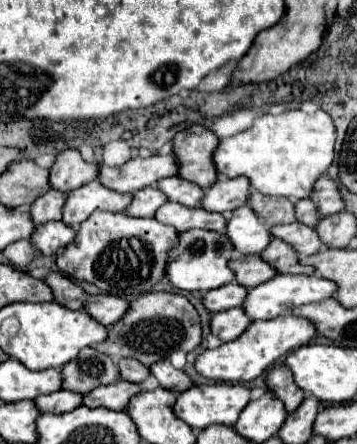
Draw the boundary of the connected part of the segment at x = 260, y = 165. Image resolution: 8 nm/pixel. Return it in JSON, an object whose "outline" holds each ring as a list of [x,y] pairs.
{"outline":[[[301,109],[285,111],[279,115],[265,113],[255,119],[253,127],[249,127],[243,133],[237,133],[233,137],[225,137],[219,141],[219,147],[215,151],[215,167],[225,177],[249,177],[251,185],[261,191],[263,195],[277,195],[277,197],[293,197],[293,199],[305,199],[313,193],[315,181],[329,169],[335,157],[335,125],[329,113],[323,109],[317,109],[313,113],[305,113]]]}

